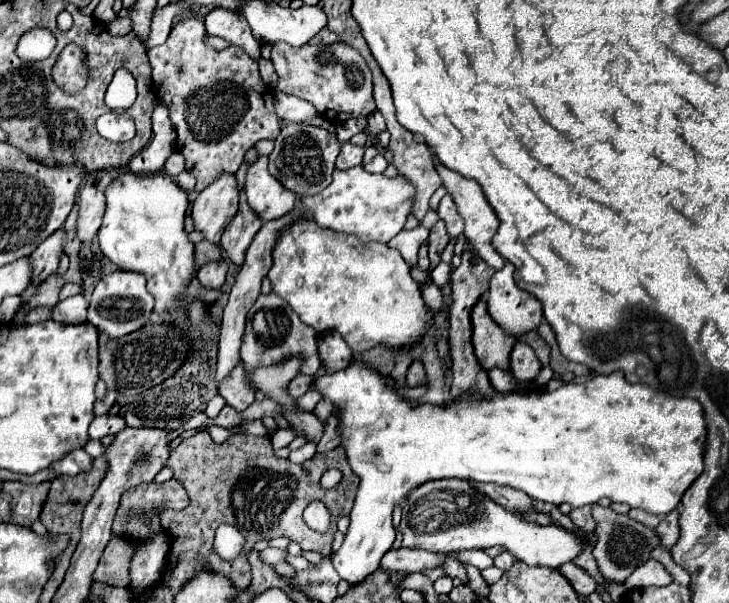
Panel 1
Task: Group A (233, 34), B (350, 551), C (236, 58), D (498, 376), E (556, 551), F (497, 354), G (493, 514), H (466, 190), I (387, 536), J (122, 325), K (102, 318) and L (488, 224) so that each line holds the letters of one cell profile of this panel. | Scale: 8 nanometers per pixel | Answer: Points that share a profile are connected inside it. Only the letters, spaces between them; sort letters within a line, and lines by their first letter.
A
B I
C
D
E G
F
H L
J K

